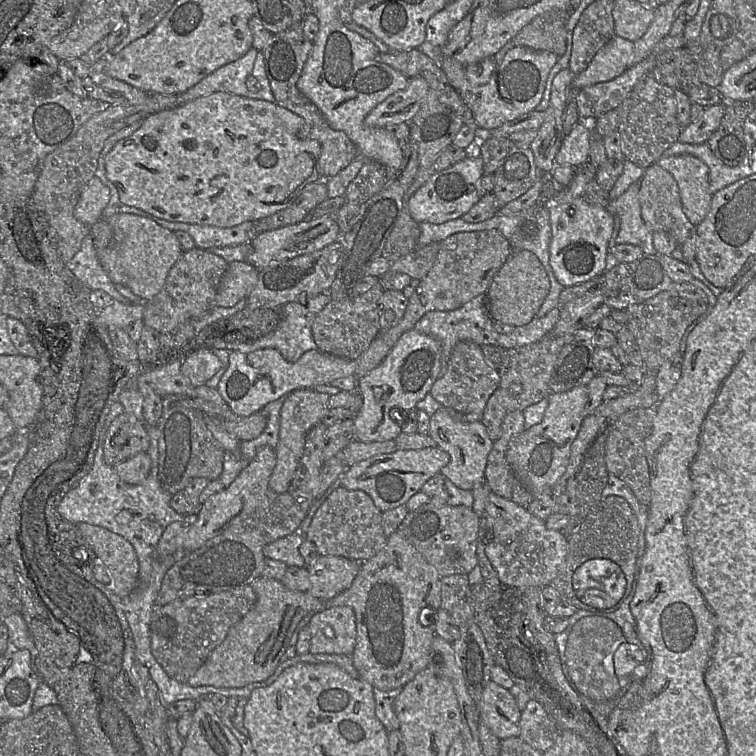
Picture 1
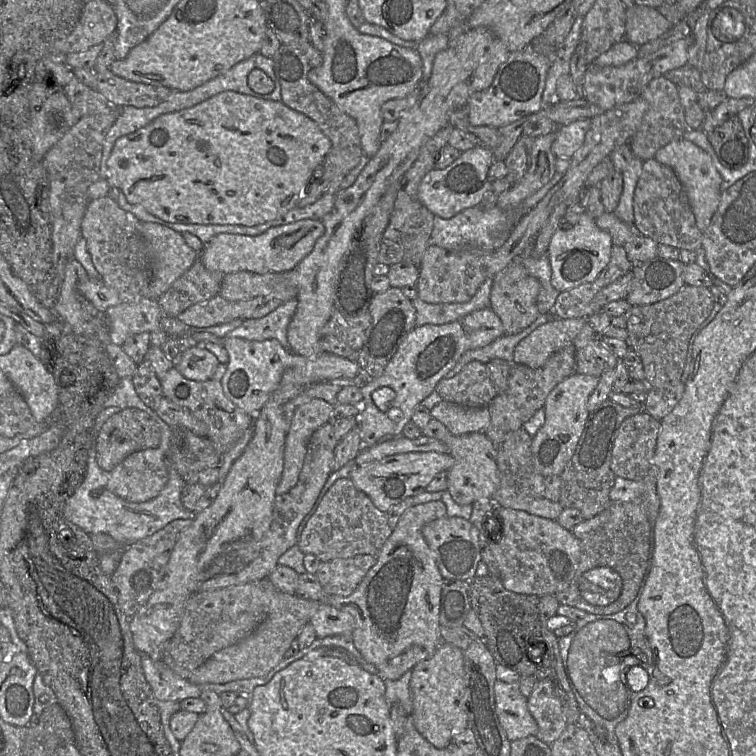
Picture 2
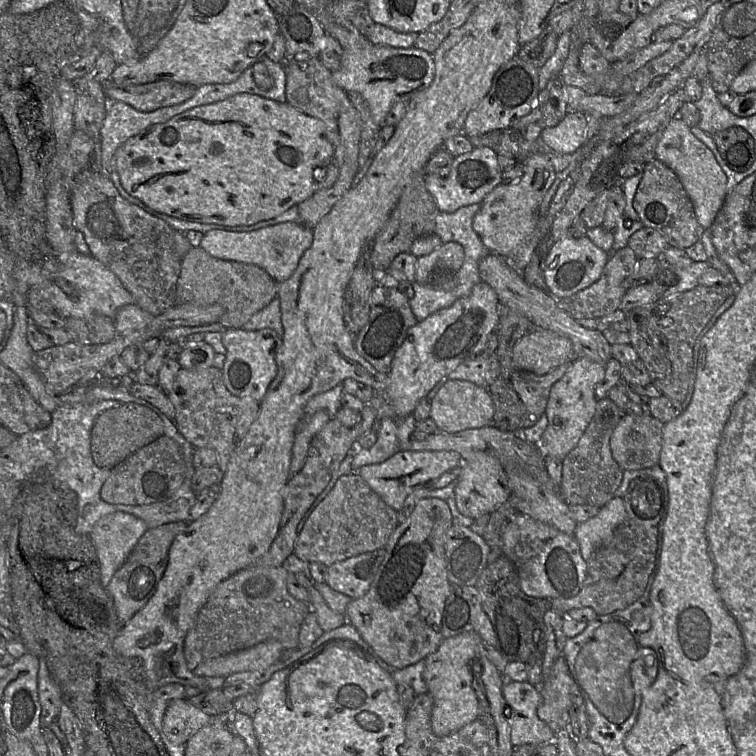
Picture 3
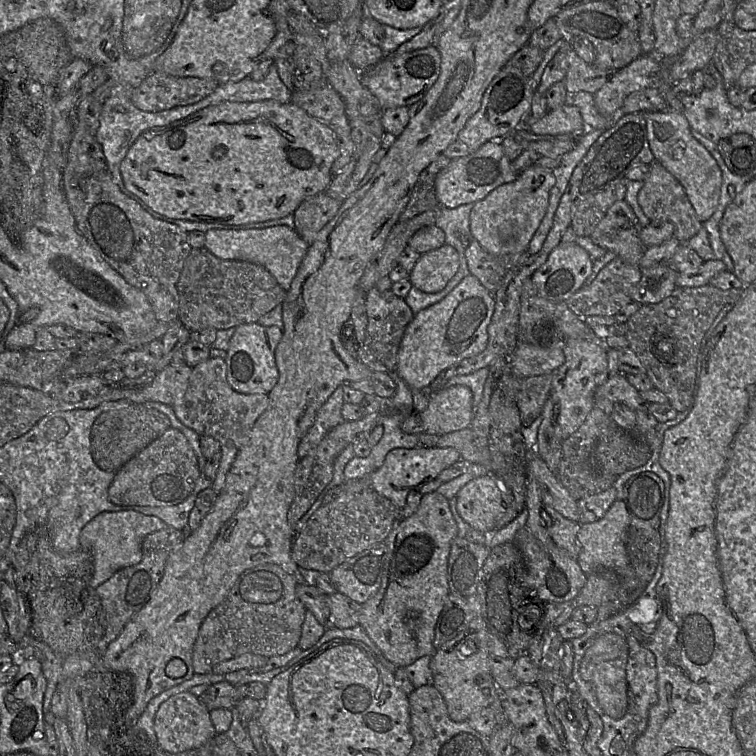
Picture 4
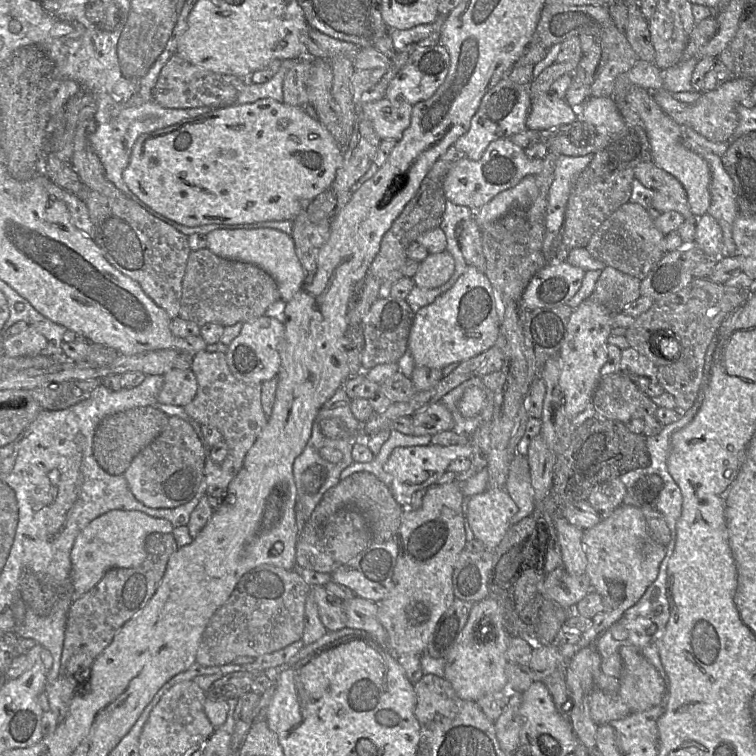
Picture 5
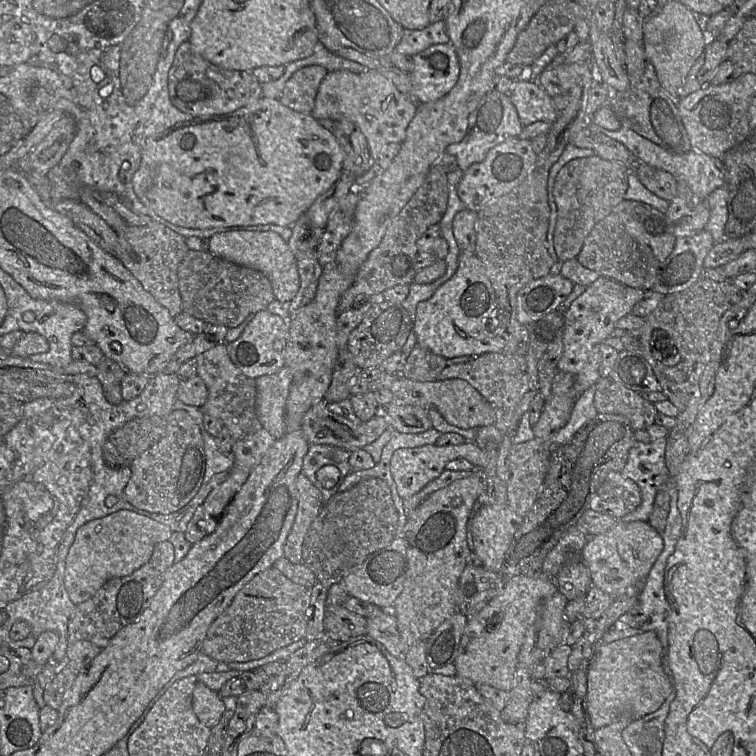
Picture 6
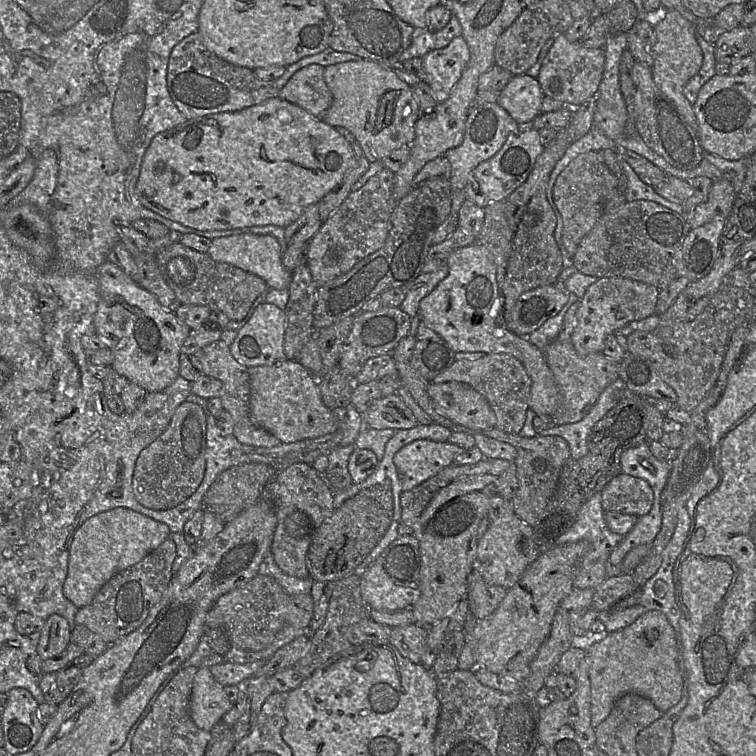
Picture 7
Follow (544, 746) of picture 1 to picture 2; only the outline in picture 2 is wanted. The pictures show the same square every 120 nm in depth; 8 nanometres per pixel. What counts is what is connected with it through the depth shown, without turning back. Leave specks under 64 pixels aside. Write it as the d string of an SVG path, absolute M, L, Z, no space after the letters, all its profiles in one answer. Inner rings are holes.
M540 679L528 698L528 710L538 725L536 737L552 745L566 729L562 701L551 679Z

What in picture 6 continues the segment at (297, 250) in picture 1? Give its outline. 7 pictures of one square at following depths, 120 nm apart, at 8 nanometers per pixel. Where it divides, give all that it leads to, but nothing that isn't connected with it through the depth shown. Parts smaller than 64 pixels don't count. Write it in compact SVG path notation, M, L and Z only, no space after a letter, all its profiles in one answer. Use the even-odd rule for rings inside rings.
M229 231L209 238L209 252L219 258L250 267L263 273L271 282L275 299L291 301L300 286L297 261L288 243L273 231Z

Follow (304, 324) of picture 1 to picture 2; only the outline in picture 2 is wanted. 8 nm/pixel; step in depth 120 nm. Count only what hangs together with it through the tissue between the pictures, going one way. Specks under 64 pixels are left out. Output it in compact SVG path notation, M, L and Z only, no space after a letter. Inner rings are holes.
M296 298L291 299L262 318L244 320L242 325L228 333L227 337L250 341L276 339L284 349L291 351L287 340L287 329L295 314L297 304Z

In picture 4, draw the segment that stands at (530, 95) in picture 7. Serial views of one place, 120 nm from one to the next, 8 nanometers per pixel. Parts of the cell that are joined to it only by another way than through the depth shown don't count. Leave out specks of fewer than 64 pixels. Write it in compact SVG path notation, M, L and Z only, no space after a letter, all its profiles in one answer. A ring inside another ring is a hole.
M568 102L548 111L544 117L533 123L529 130L539 135L584 134L585 122L578 107Z

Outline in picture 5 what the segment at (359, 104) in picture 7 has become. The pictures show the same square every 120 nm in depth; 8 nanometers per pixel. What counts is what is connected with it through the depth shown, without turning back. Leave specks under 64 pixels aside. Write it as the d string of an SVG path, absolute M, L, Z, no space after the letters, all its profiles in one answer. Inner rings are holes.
M384 97L363 105L363 113L381 140L399 141L410 125L412 108L406 101Z

